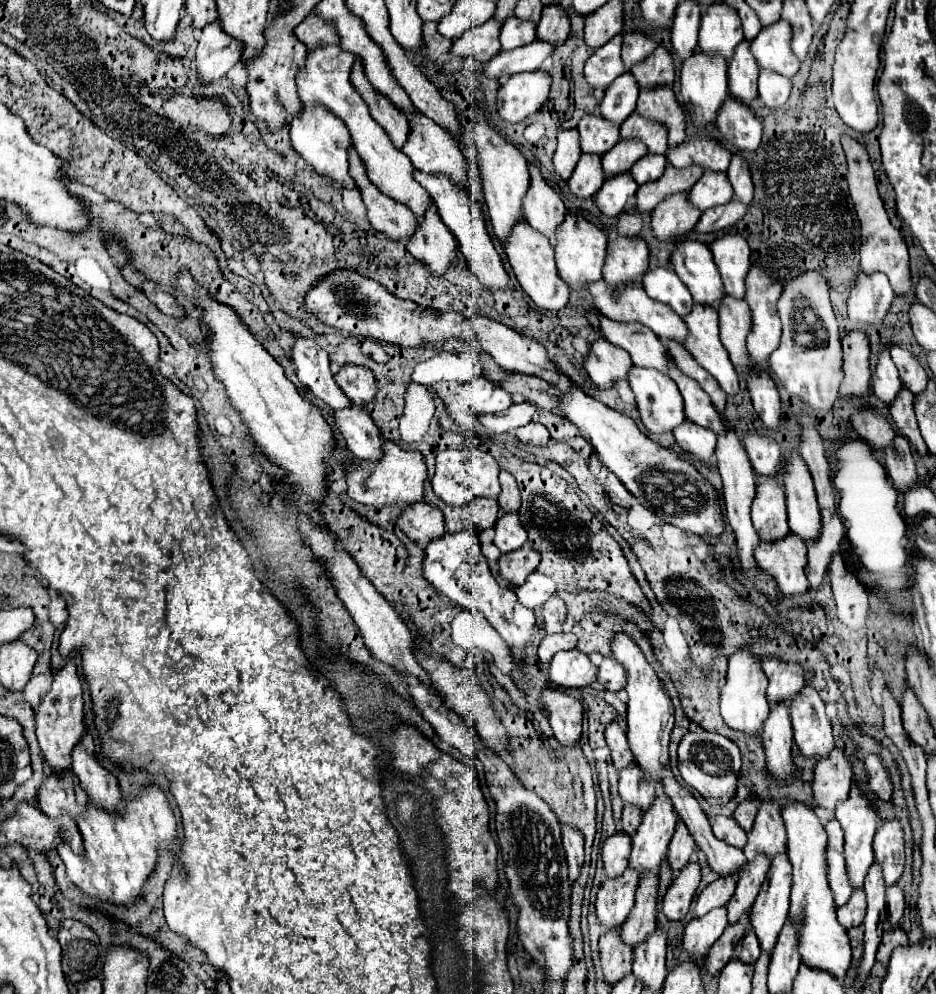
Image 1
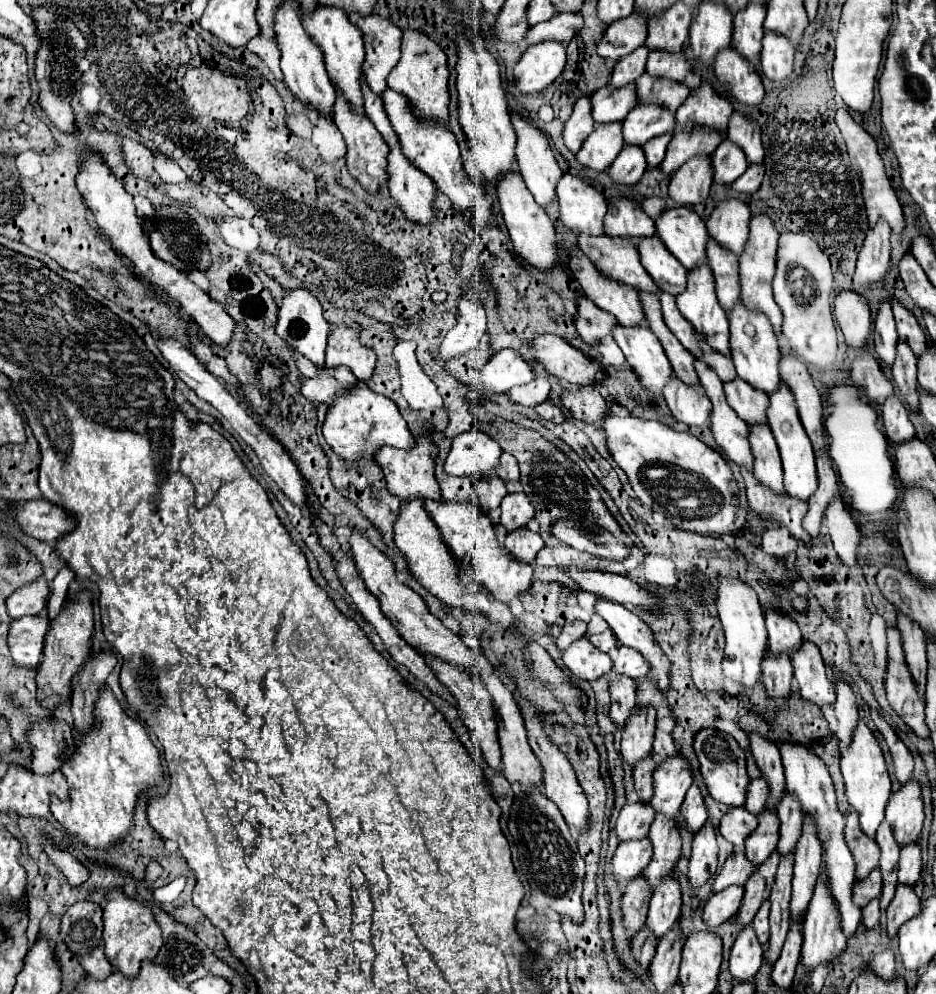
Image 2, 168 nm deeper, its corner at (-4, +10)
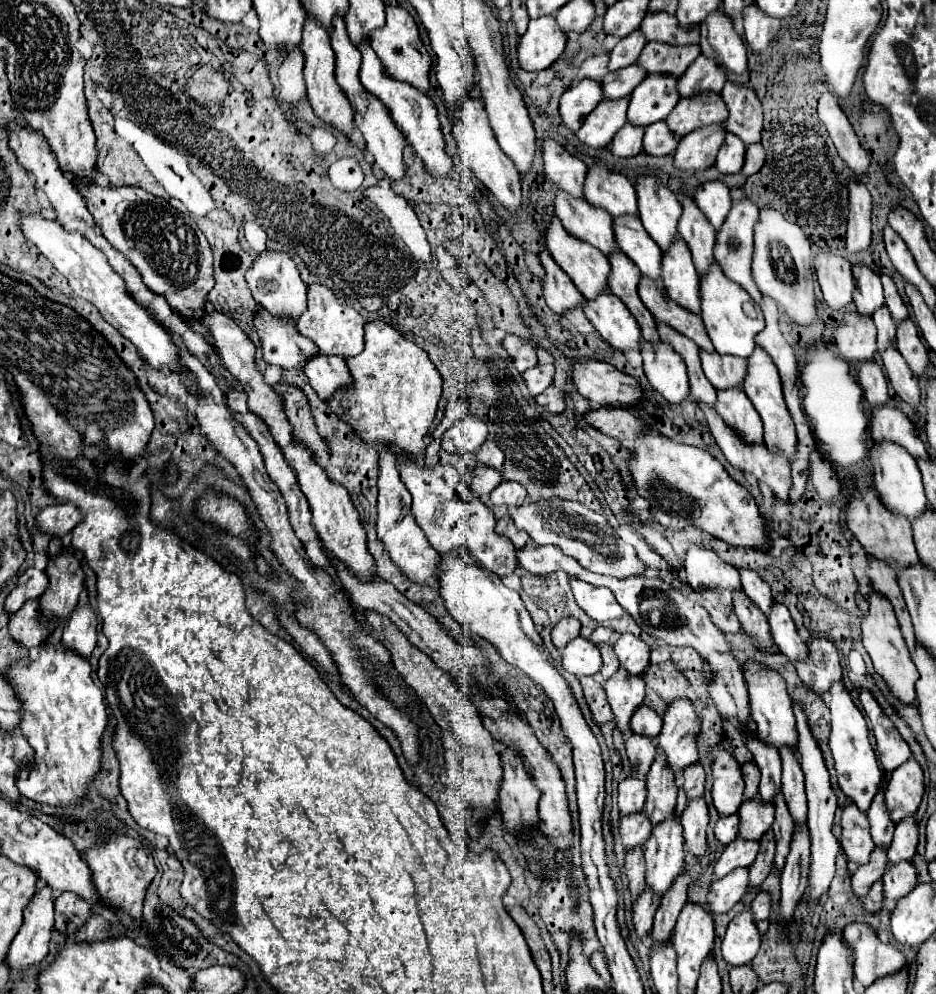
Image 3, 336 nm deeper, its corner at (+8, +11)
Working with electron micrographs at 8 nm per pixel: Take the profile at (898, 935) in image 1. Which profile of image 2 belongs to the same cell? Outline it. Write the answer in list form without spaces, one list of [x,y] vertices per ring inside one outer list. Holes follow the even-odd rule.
[[[898,886],[896,894],[886,910],[886,930],[888,936],[894,938],[900,930],[902,924],[906,924],[908,920],[916,918],[920,914],[920,898],[916,896],[912,886]]]

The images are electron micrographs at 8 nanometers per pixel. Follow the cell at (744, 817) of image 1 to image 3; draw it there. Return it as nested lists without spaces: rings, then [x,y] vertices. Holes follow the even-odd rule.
[[[754,761],[742,765],[742,775],[744,775],[744,781],[746,781],[744,795],[754,797],[758,793],[758,783],[760,783],[760,773],[758,773],[758,767],[754,765]]]

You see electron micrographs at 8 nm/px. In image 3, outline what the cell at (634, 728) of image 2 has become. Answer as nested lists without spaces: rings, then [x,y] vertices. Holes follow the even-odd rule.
[[[620,667],[610,679],[604,683],[608,703],[616,717],[616,723],[622,731],[630,729],[630,717],[644,701],[644,681],[640,675],[628,673]]]

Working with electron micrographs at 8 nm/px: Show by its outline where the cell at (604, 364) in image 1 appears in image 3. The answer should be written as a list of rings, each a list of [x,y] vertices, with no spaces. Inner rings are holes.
[[[548,249],[540,251],[540,263],[546,271],[546,277],[542,281],[544,299],[548,307],[556,313],[564,313],[568,307],[578,307],[582,303],[582,293],[578,293],[578,287],[566,277],[566,273],[556,265],[556,261],[550,257]]]

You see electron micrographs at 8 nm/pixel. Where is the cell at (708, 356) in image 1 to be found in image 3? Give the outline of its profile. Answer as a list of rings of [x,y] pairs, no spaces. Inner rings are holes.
[[[676,239],[662,253],[662,279],[672,301],[690,309],[692,313],[700,313],[700,281],[684,239]]]

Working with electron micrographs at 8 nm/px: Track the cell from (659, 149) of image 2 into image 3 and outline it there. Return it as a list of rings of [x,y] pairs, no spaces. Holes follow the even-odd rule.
[[[658,121],[650,127],[646,127],[644,133],[644,151],[648,155],[670,155],[676,151],[682,137],[678,133],[672,133],[666,125],[666,121]]]

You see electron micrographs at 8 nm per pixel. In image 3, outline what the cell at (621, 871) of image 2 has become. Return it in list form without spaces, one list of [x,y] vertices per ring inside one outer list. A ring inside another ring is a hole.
[[[644,811],[630,813],[620,819],[620,835],[626,849],[644,845],[644,841],[650,837],[650,831],[652,831],[652,823]]]

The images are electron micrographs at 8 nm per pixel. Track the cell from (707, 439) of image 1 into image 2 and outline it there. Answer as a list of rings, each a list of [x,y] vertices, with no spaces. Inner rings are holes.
[[[674,378],[670,386],[664,390],[664,398],[672,416],[684,424],[708,424],[712,416],[712,402],[706,398],[706,392],[698,394],[698,390],[690,390],[690,386],[682,386]]]

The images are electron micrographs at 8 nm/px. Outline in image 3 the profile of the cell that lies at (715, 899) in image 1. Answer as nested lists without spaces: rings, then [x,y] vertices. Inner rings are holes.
[[[738,837],[730,845],[726,845],[724,853],[720,855],[720,859],[718,859],[716,867],[714,867],[714,877],[720,879],[720,877],[728,875],[736,867],[752,865],[756,855],[758,855],[758,849],[760,849],[760,841],[750,841],[750,839]]]

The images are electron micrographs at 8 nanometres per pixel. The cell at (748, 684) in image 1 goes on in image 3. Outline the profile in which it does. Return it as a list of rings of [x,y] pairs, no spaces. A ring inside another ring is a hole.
[[[690,545],[684,559],[688,583],[724,615],[732,613],[732,591],[740,589],[738,569],[724,563],[710,547]]]

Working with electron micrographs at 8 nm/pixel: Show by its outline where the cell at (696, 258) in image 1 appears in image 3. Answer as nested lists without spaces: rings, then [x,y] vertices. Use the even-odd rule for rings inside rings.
[[[650,175],[636,179],[638,213],[648,235],[666,249],[678,237],[678,219],[682,215],[682,205],[674,191],[656,181]]]

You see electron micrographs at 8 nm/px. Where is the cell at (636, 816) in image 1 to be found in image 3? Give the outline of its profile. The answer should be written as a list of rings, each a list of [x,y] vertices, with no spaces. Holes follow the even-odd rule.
[[[630,733],[630,735],[626,735],[626,753],[628,753],[628,759],[632,761],[632,769],[640,777],[646,777],[654,757],[656,757],[654,741],[640,733]]]

